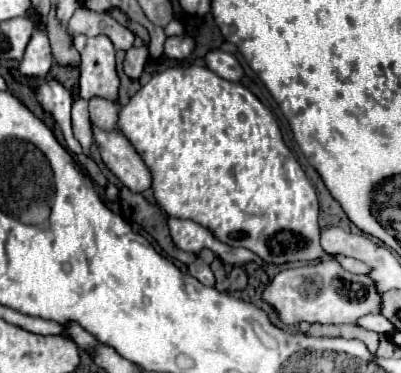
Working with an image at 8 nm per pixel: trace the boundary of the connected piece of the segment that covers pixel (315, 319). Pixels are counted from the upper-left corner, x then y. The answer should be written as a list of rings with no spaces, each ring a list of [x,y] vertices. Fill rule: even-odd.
[[[326,259],[310,267],[280,271],[264,289],[262,299],[276,309],[278,319],[284,325],[298,325],[302,321],[332,325],[354,323],[366,313],[380,311],[380,295],[376,293],[372,279],[368,275],[354,275],[346,271],[336,259]]]

